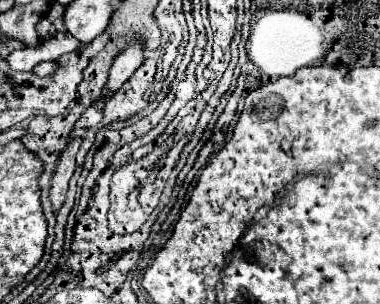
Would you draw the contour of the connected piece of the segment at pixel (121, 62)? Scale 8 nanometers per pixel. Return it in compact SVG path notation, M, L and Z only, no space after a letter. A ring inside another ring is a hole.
M134 40L122 54L116 56L112 68L110 68L110 80L106 84L106 94L104 98L110 98L132 74L134 70L144 62L144 56L142 56L142 44L138 40Z

